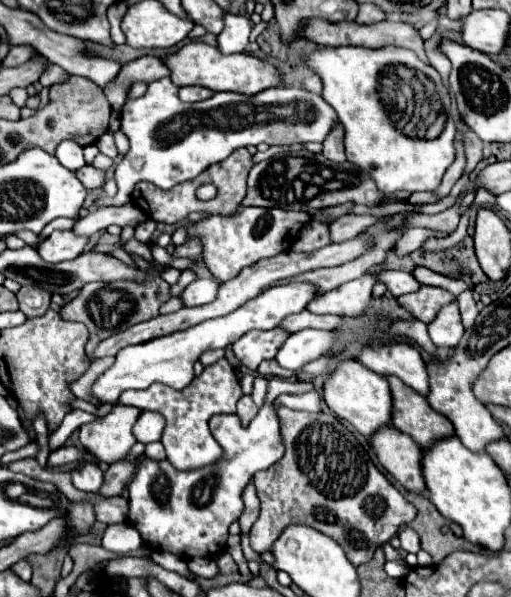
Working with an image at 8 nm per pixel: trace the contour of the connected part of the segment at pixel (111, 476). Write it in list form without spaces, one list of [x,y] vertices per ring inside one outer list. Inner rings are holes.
[[[120,460],[116,464],[110,464],[110,468],[104,472],[104,486],[96,494],[106,496],[106,498],[120,496],[124,486],[132,478],[132,474],[134,474],[134,462]]]

